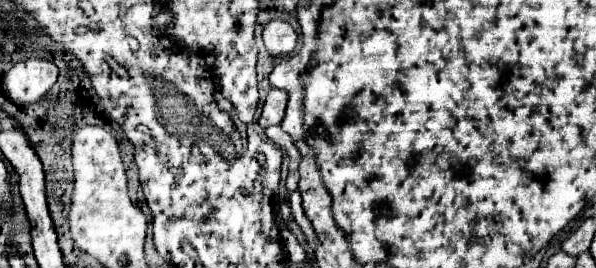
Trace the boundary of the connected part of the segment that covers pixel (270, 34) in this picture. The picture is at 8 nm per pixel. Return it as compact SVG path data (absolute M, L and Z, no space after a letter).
M272 20L272 22L268 22L264 26L262 38L264 38L264 46L268 48L268 52L272 56L290 54L296 48L296 42L298 42L298 34L284 20Z

